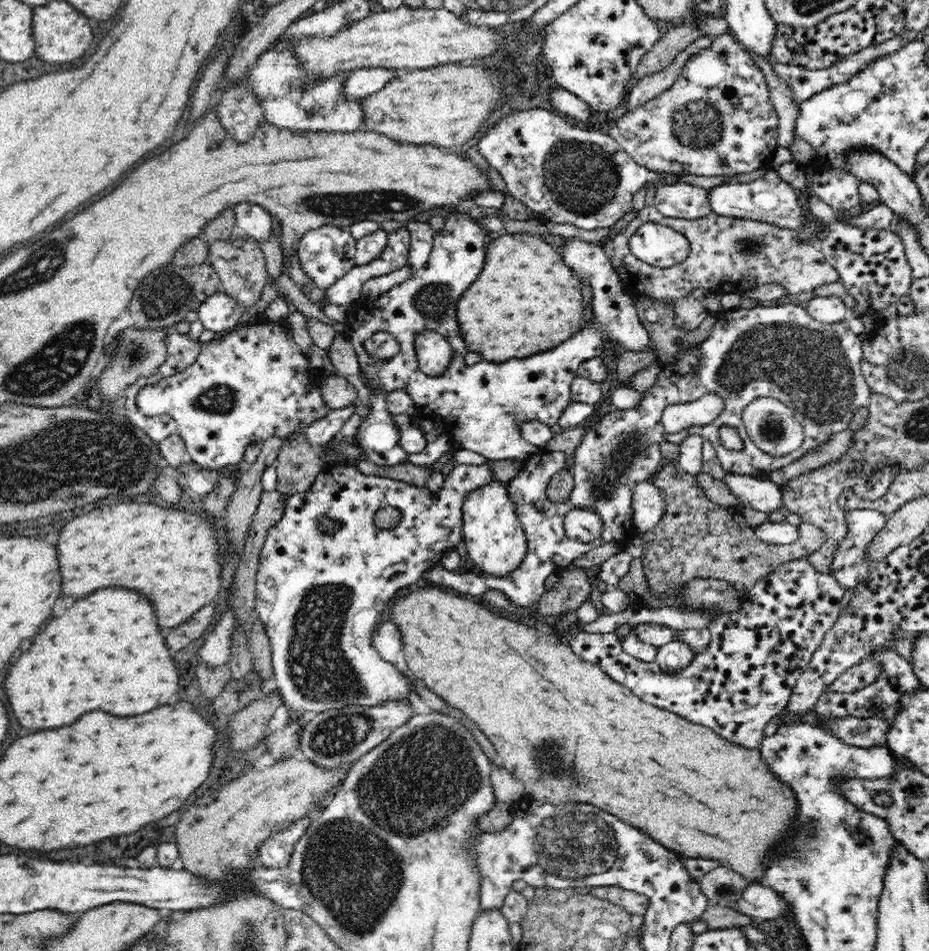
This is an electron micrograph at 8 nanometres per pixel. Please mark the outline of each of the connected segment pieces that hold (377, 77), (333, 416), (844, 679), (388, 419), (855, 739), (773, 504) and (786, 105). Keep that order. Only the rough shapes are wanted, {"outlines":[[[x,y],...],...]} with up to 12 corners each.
{"outlines":[[[356,68],[344,82],[346,98],[382,90],[405,70]],[[356,405],[332,409],[305,430],[314,448],[329,444],[341,433]],[[864,657],[847,668],[827,688],[856,692],[872,684],[883,666]],[[386,391],[372,407],[354,443],[380,466],[406,463],[387,409]],[[810,709],[801,724],[821,726],[848,746],[886,747],[883,717],[826,719]],[[727,473],[734,498],[770,514],[783,506],[780,485],[767,476]],[[750,53],[764,73],[774,105],[779,146],[795,138],[799,104],[772,62]]]}

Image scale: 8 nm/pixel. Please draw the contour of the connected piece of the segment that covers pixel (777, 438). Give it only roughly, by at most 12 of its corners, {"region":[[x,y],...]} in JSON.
{"region":[[756,398],[741,417],[752,442],[785,455],[804,442],[797,415]]}

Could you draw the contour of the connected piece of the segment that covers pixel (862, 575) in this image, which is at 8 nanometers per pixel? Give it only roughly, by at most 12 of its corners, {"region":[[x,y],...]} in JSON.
{"region":[[845,512],[847,535],[828,573],[852,590],[870,576],[866,548],[888,518]]}

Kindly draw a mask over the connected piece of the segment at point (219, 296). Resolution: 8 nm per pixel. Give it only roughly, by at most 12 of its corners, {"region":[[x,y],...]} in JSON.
{"region":[[225,292],[200,303],[197,316],[216,333],[237,326],[243,308]]}

